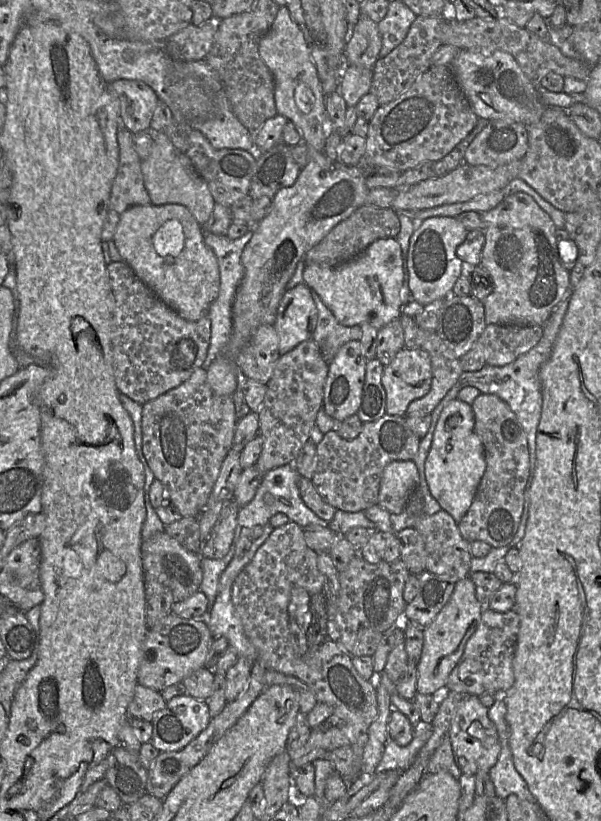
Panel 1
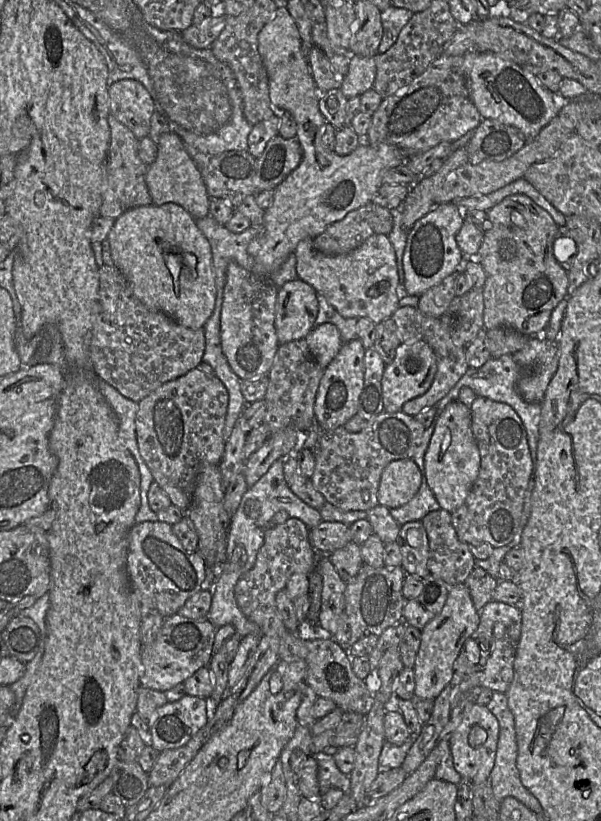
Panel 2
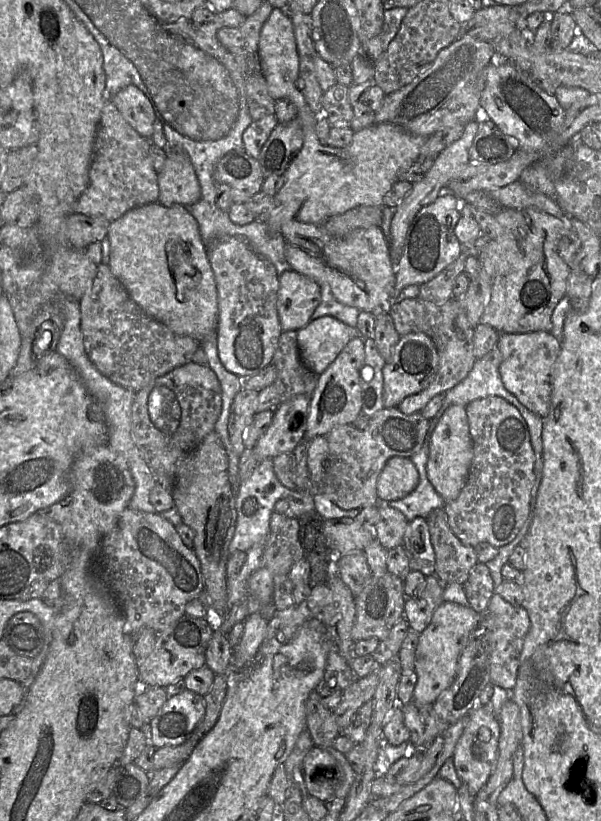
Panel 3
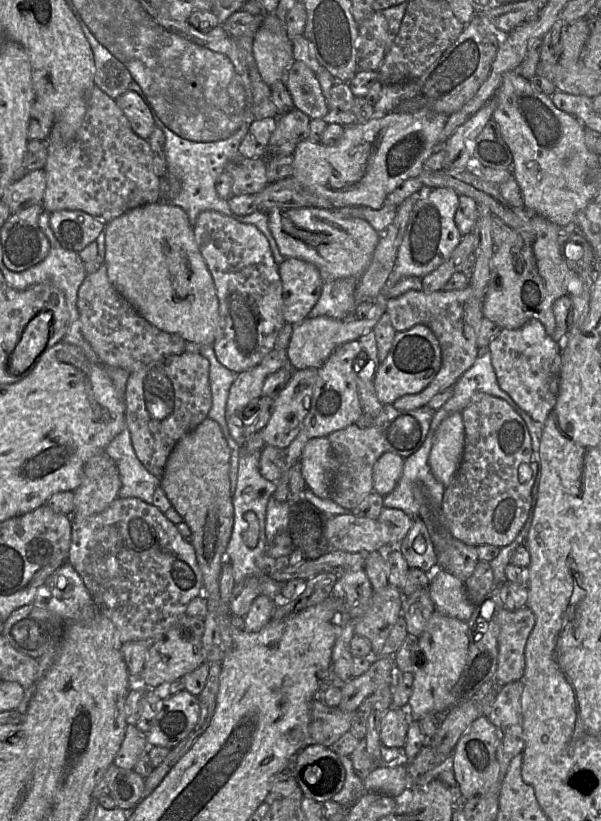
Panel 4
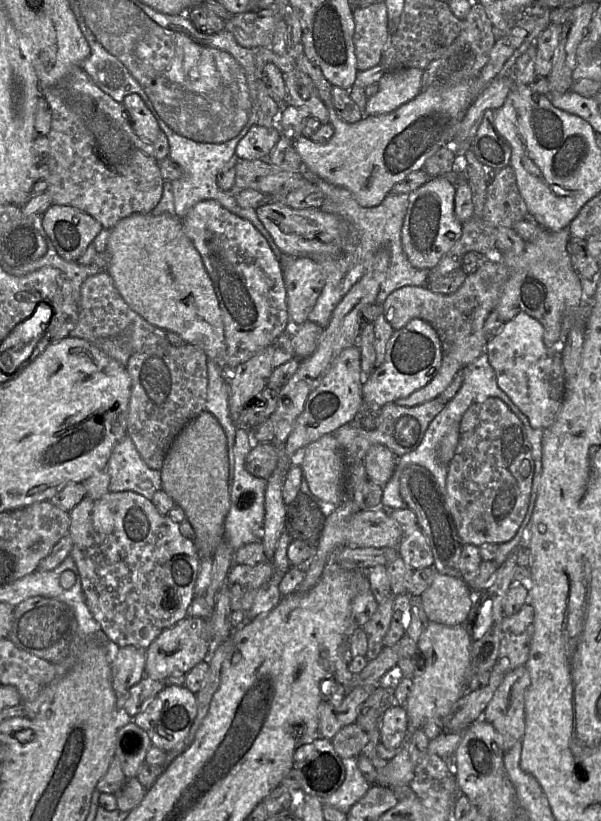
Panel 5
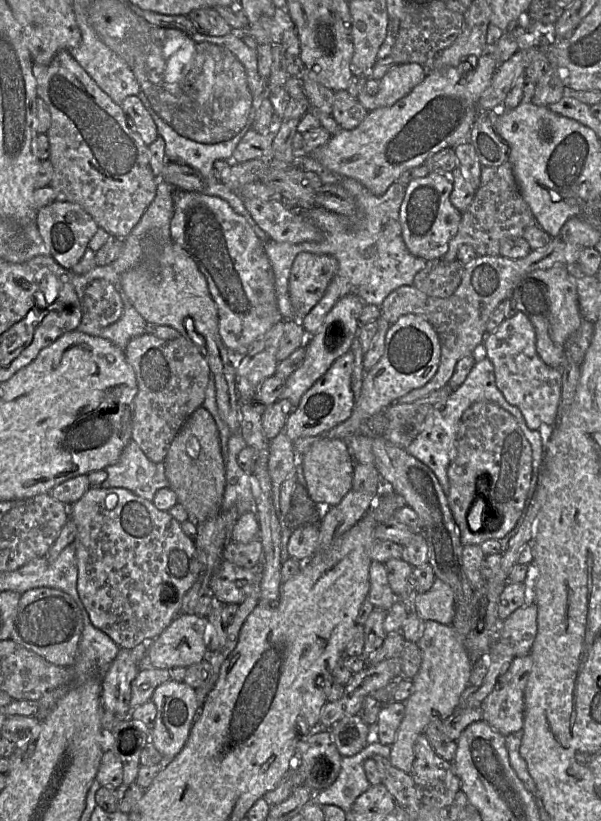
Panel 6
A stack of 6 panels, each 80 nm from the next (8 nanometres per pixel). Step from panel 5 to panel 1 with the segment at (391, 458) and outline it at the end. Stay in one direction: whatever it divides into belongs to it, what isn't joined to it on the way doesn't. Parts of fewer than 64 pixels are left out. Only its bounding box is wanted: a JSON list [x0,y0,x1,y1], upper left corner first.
[378,460,418,514]

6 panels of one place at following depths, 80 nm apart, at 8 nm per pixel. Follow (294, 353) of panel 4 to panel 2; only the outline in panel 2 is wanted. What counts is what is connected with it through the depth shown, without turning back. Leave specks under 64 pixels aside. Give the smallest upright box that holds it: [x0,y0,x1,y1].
[305,323,343,370]

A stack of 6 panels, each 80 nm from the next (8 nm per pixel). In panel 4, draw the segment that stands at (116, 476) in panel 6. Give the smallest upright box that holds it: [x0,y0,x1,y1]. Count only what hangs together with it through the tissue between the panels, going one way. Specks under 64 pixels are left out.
[105,426,161,504]

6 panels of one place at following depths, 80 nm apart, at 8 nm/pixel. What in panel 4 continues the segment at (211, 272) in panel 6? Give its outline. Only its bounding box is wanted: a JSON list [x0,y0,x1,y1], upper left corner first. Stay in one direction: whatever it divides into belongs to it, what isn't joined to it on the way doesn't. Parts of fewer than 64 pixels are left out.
[193,210,286,373]

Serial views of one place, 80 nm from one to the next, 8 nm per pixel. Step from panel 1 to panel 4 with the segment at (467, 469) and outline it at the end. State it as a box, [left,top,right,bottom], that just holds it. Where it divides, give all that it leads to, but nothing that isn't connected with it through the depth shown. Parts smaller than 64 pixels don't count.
[429,412,465,487]

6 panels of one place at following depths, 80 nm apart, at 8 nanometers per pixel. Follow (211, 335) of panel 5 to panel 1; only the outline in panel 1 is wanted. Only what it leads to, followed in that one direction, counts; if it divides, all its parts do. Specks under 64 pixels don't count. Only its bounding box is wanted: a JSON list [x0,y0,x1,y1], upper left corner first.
[112,206,219,321]

